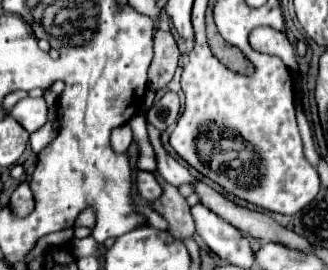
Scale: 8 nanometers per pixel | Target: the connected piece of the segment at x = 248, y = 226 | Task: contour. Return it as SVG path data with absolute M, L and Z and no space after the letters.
M196 181L194 187L196 187L196 193L202 197L202 205L218 213L222 219L232 223L242 233L248 233L260 241L282 241L284 245L290 245L292 249L302 249L302 251L312 253L304 237L298 237L294 231L278 225L270 215L262 211L252 211L248 207L242 207L226 199L224 195L214 191L210 185L206 185L204 181Z

